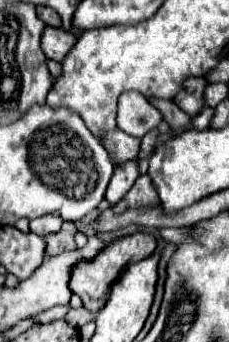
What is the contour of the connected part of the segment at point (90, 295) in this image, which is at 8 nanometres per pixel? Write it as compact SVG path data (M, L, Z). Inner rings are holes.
M133 233L133 235L127 235L127 237L121 237L121 239L113 241L109 247L105 247L105 251L101 251L101 255L97 255L97 259L93 259L93 263L83 263L81 267L77 267L77 271L73 271L73 279L71 279L69 287L75 295L81 297L85 309L89 309L91 313L97 313L107 303L109 289L117 281L121 271L129 263L141 261L141 259L153 255L155 247L157 247L157 239L149 233Z

